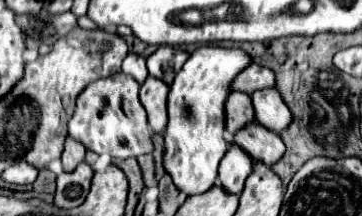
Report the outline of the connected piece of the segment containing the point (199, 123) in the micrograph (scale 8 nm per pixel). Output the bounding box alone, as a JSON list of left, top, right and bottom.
[163,48,251,196]

